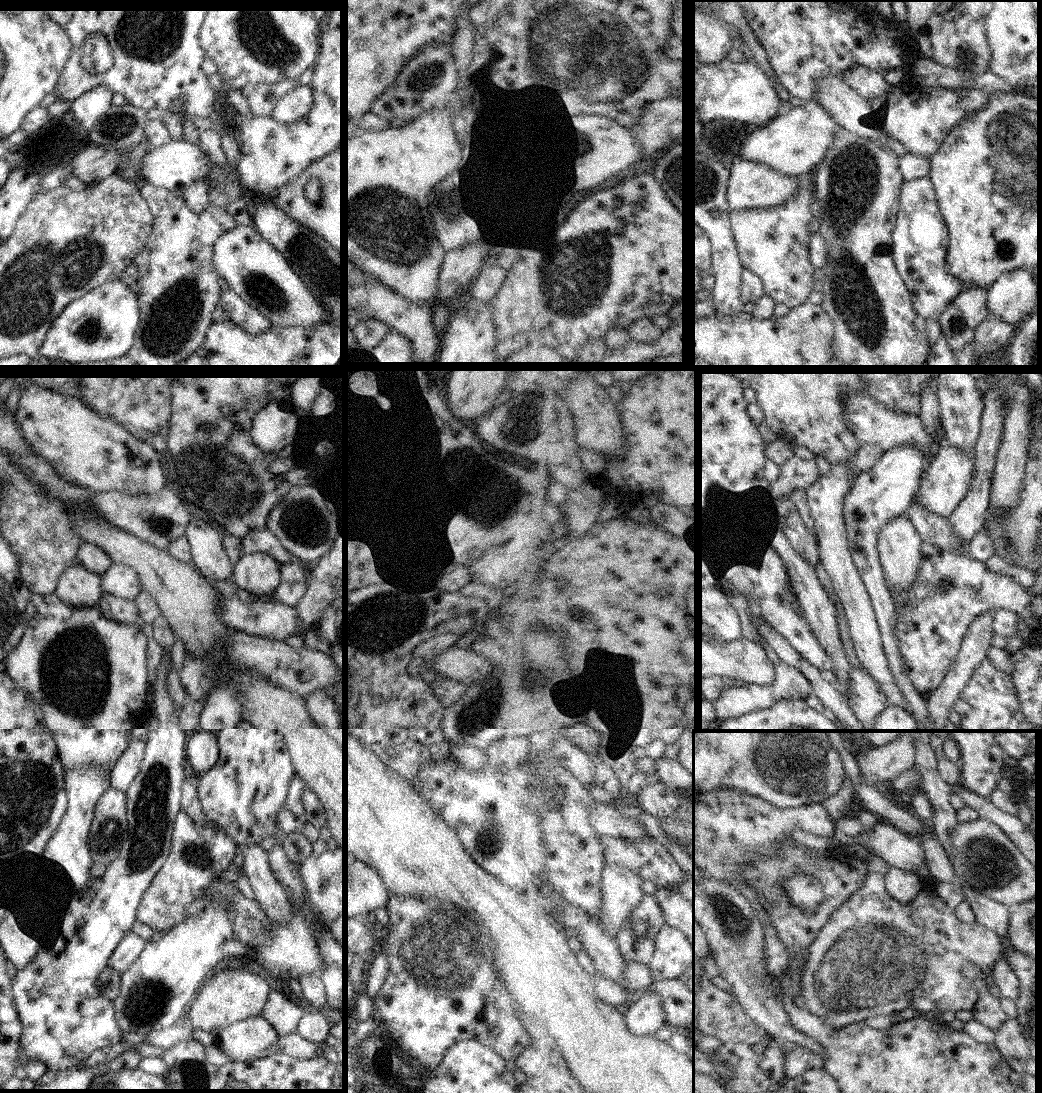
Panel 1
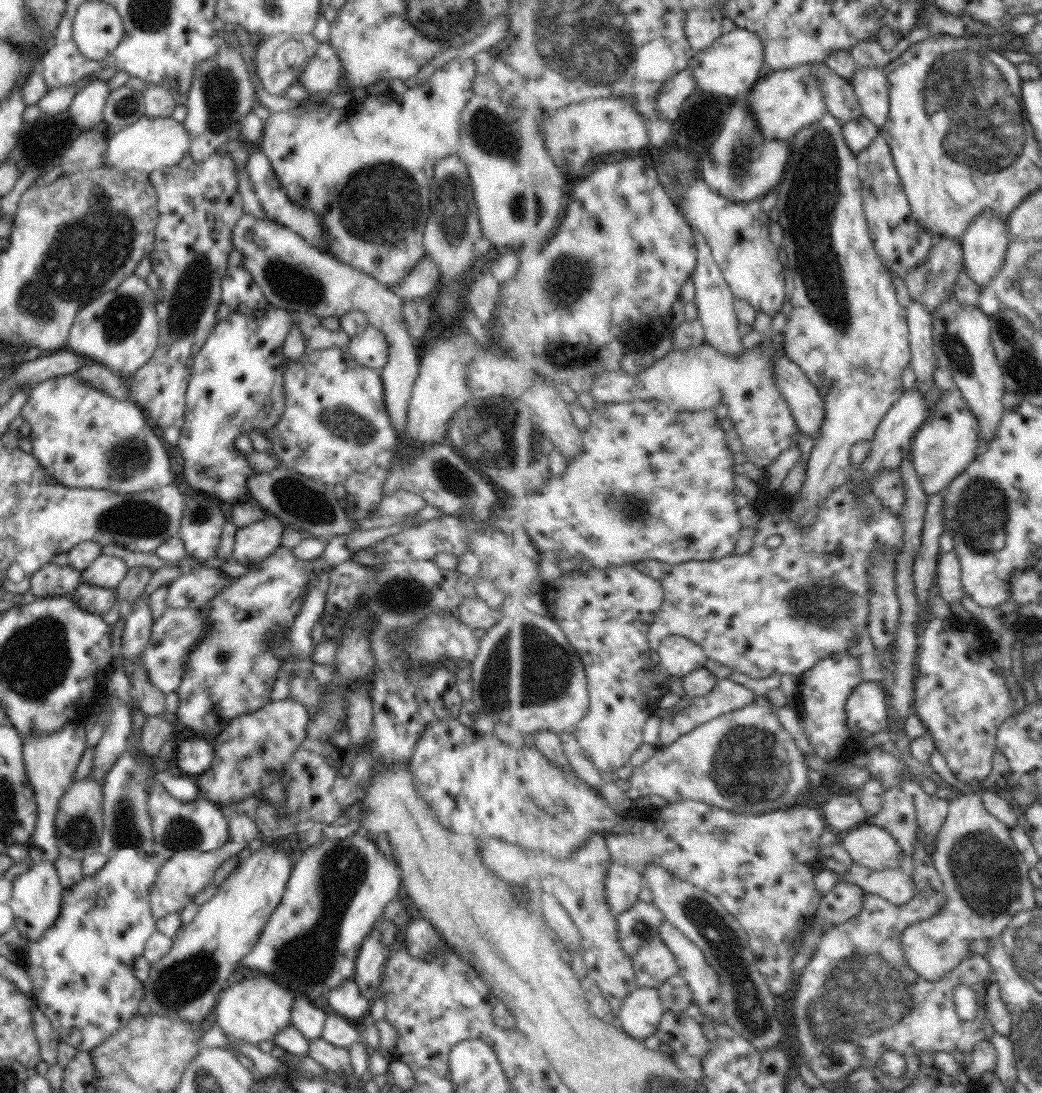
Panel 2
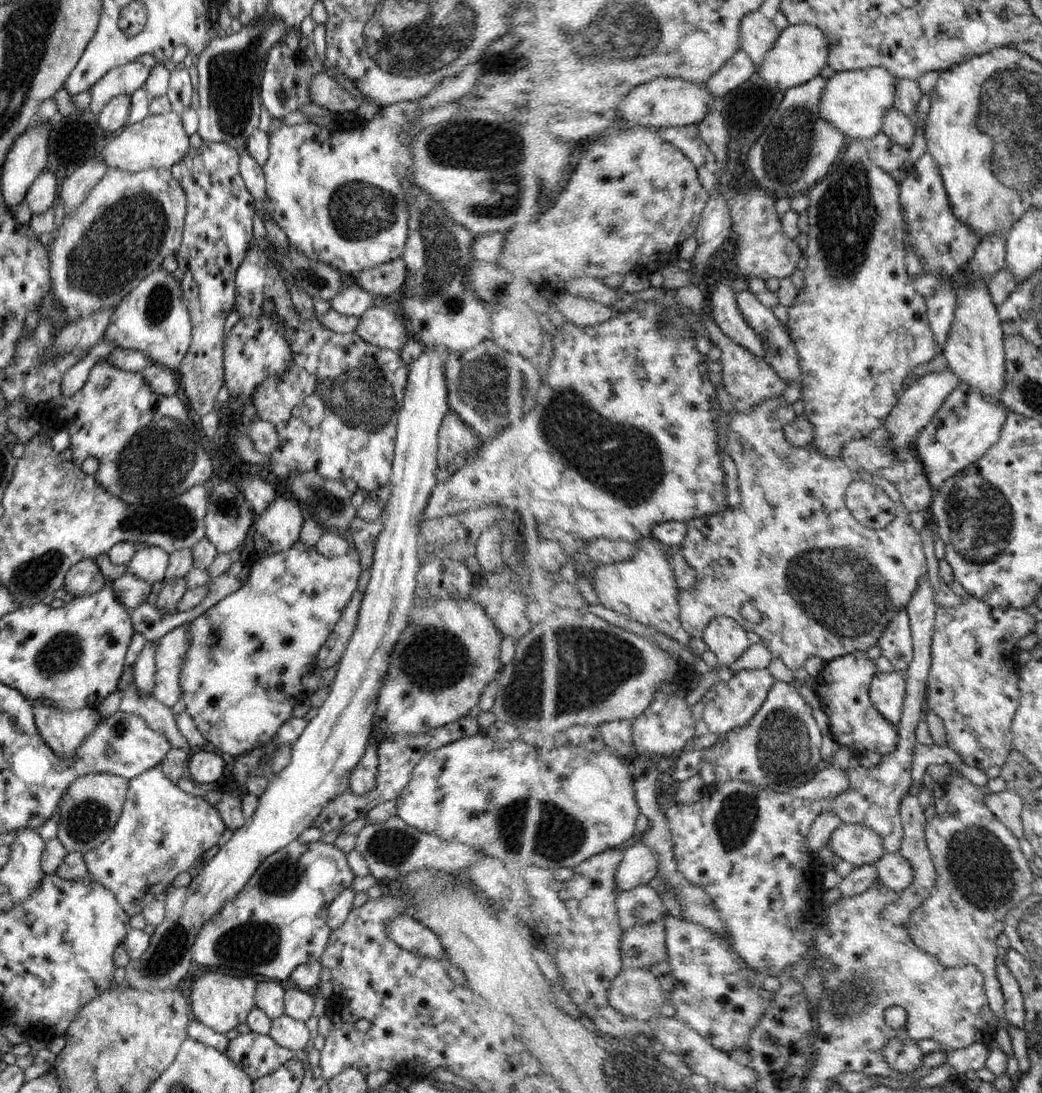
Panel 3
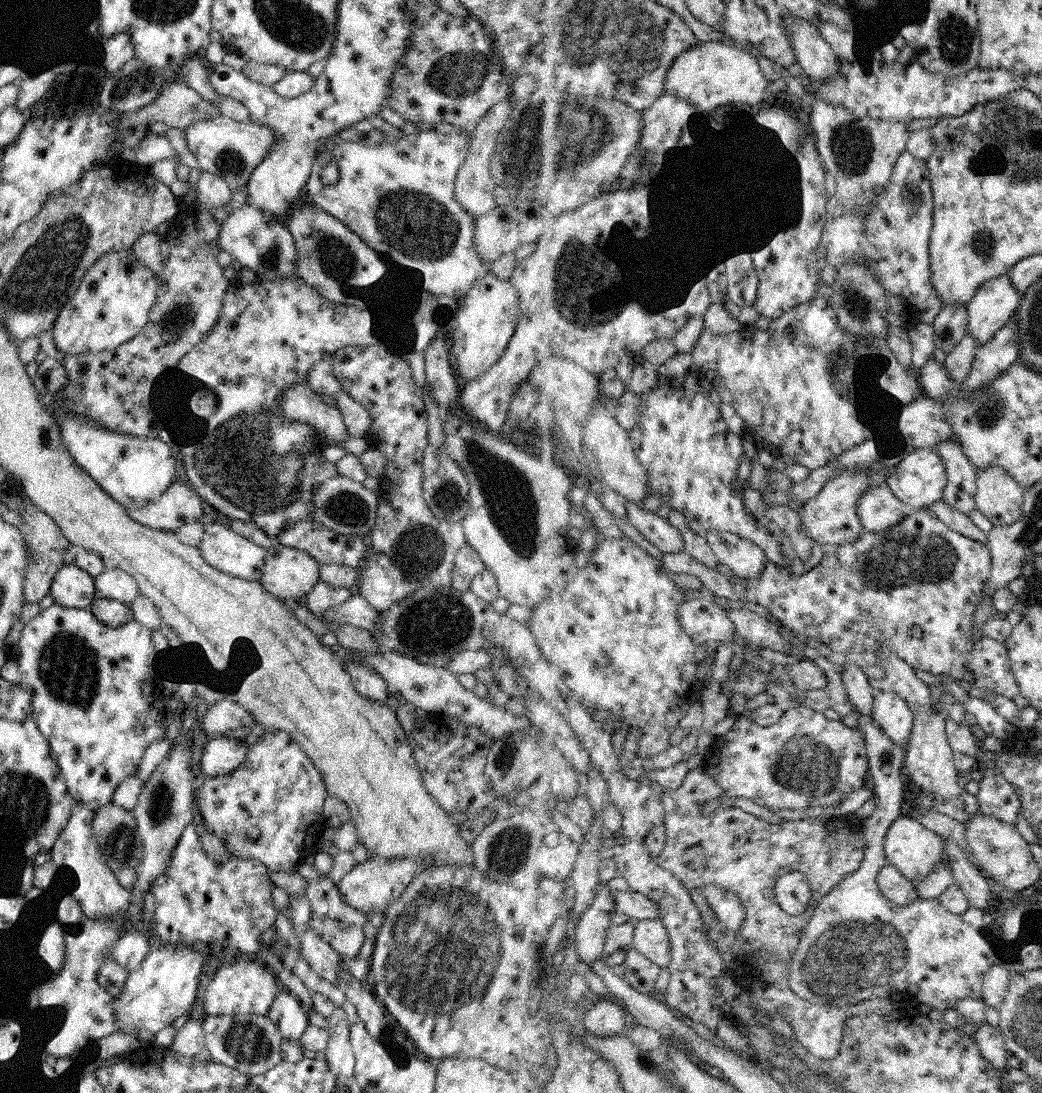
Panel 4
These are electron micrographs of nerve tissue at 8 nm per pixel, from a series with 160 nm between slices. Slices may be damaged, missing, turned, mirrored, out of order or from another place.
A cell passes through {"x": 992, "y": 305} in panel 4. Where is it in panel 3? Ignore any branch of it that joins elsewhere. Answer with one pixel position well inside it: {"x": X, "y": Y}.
{"x": 1033, "y": 239}

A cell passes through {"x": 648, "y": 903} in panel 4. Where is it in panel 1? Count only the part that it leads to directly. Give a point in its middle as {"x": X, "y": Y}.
{"x": 680, "y": 913}

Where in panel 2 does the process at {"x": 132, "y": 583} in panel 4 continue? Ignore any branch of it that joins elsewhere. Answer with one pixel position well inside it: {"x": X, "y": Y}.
{"x": 108, "y": 572}

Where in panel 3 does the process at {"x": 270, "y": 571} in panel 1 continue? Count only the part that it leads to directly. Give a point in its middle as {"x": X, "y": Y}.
{"x": 281, "y": 524}

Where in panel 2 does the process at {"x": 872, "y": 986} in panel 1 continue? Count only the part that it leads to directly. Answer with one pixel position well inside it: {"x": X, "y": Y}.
{"x": 859, "y": 998}

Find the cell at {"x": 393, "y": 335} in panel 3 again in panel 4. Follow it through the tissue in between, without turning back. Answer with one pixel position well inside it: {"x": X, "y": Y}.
{"x": 422, "y": 321}

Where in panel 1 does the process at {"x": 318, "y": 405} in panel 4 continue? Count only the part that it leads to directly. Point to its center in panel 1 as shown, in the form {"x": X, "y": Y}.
{"x": 274, "y": 427}

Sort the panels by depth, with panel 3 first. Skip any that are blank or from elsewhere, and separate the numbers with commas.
3, 2, 1, 4

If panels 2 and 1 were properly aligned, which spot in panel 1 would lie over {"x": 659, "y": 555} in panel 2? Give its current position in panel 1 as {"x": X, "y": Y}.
{"x": 689, "y": 509}

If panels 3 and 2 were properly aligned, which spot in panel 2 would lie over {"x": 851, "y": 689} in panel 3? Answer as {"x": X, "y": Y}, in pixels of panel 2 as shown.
{"x": 824, "y": 695}

